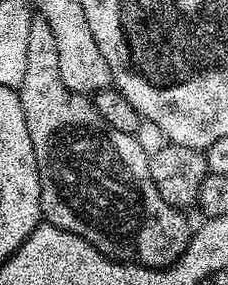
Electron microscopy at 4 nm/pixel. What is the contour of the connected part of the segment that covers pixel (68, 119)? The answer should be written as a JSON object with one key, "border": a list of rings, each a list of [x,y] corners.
{"border":[[[40,16],[34,17],[29,23],[29,31],[27,32],[27,64],[23,72],[19,93],[23,116],[27,120],[27,136],[31,136],[31,148],[35,152],[35,160],[39,168],[42,219],[50,222],[55,228],[66,230],[83,240],[87,240],[100,254],[106,254],[108,258],[112,258],[115,262],[132,262],[139,266],[151,266],[154,268],[164,268],[173,265],[174,262],[180,262],[181,255],[185,253],[191,237],[191,226],[189,230],[188,220],[181,215],[184,213],[178,207],[167,204],[167,200],[163,200],[163,196],[159,196],[159,188],[155,188],[155,184],[151,180],[151,172],[149,171],[150,155],[147,153],[147,150],[145,154],[144,148],[141,147],[140,137],[111,128],[111,124],[107,124],[107,120],[103,120],[103,116],[99,116],[99,112],[86,95],[77,94],[65,87],[63,80],[59,76],[59,47],[55,45],[55,32],[51,32],[51,24],[47,24],[47,20]]]}

